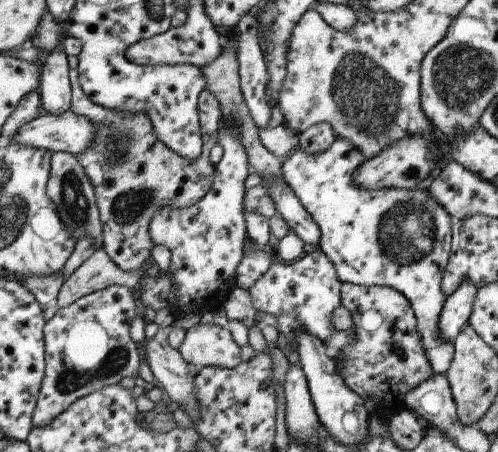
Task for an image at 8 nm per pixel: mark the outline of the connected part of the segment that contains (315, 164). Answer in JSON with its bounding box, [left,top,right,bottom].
[281,138,454,376]

